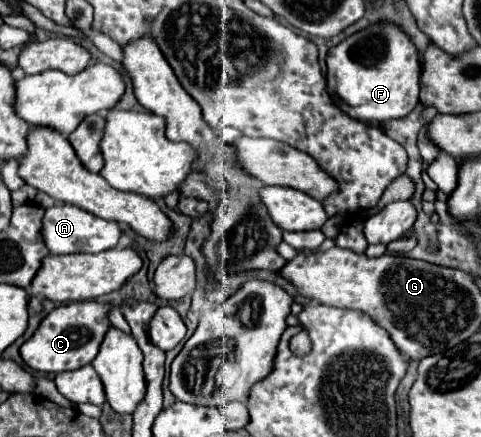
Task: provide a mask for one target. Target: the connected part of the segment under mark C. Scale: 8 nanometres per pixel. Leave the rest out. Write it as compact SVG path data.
M72 302L54 308L38 326L38 330L20 346L22 360L38 372L62 372L62 370L76 370L84 364L90 364L98 354L102 338L110 328L106 318L110 304L100 302Z

